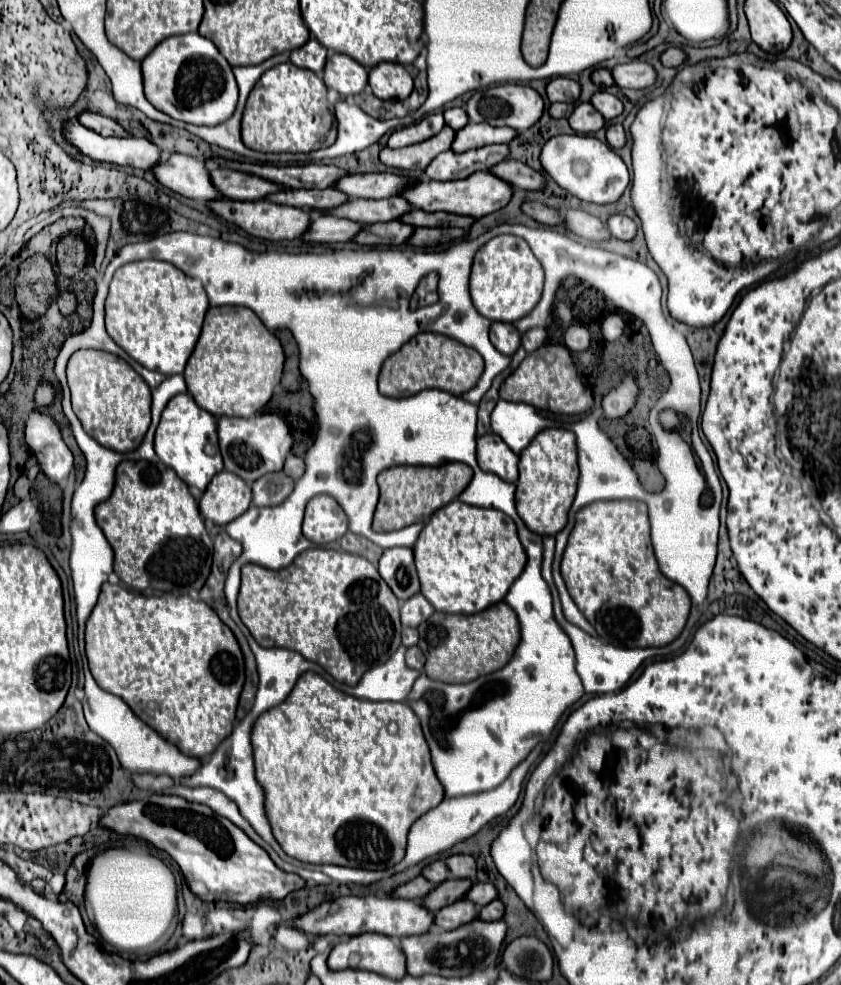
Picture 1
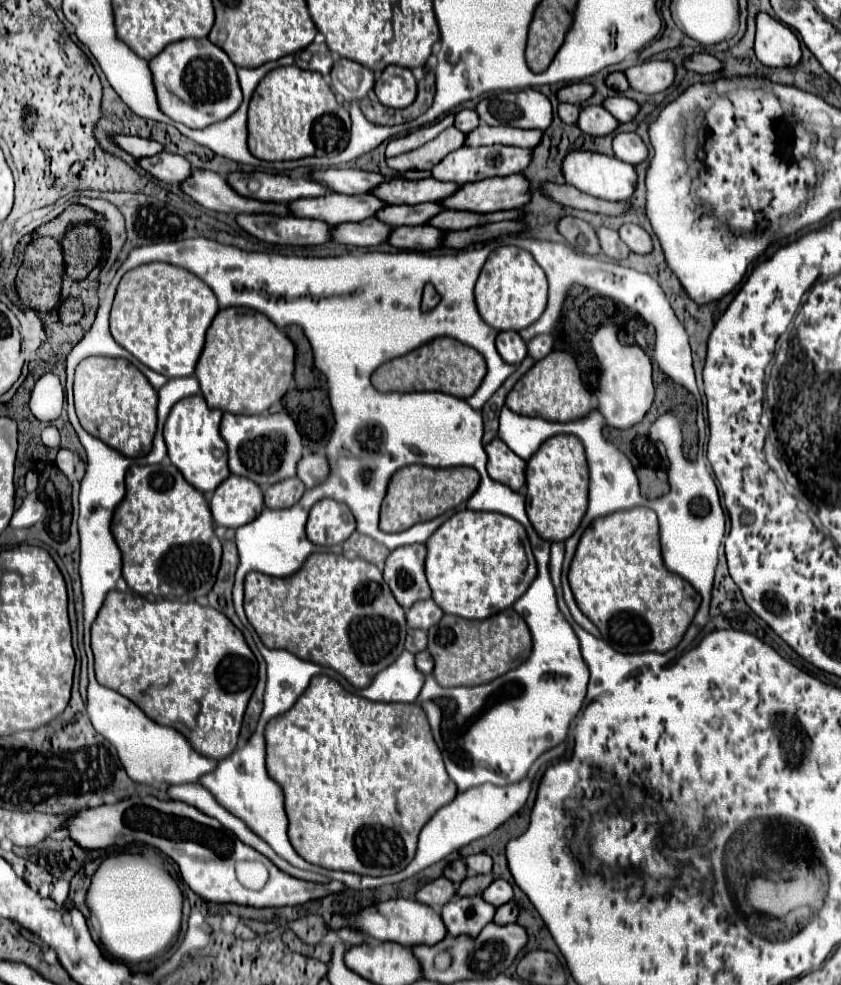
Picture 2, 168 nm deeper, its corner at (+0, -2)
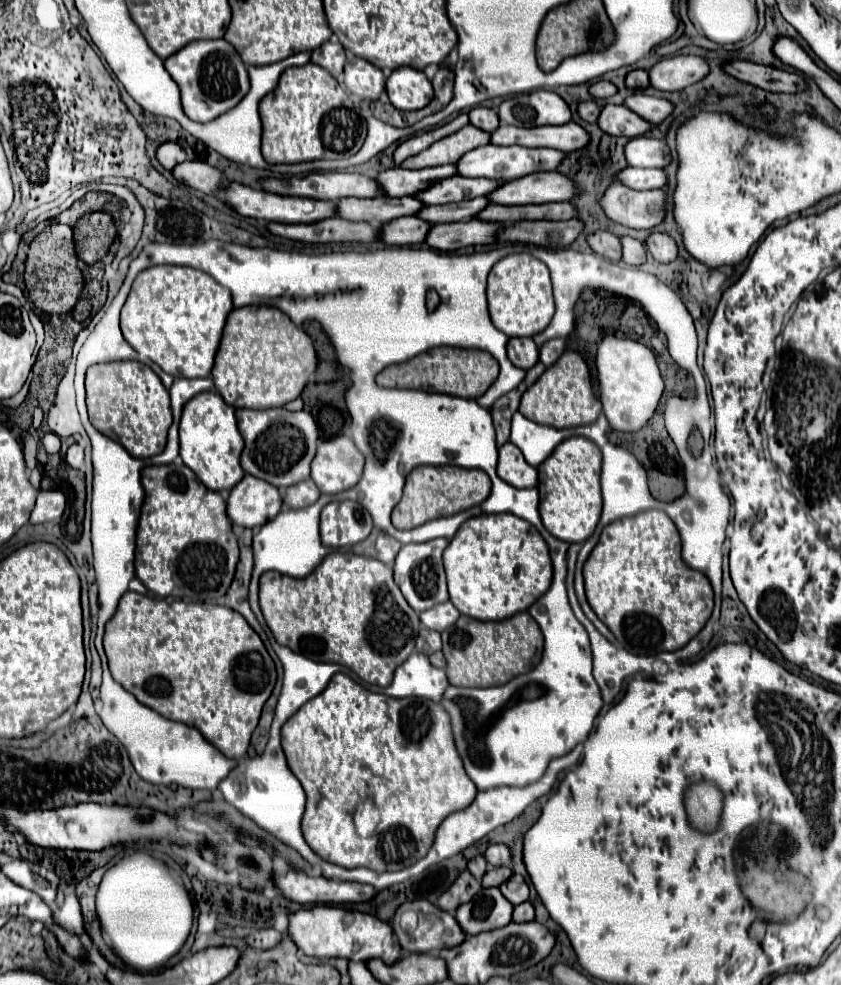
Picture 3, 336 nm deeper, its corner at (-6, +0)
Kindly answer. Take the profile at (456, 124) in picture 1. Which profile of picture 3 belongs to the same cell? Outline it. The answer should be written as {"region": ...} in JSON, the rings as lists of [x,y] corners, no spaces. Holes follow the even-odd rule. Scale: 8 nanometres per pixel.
{"region":[[[472,108],[468,112],[468,118],[470,118],[470,124],[474,124],[476,128],[482,128],[484,132],[492,132],[500,124],[498,114],[492,108]]]}

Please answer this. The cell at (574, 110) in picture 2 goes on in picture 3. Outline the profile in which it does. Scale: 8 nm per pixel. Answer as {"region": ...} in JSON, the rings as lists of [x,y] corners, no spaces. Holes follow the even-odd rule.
{"region":[[[594,100],[580,102],[580,104],[578,104],[578,116],[580,116],[584,122],[596,122],[598,114],[600,114],[600,106],[598,106]]]}

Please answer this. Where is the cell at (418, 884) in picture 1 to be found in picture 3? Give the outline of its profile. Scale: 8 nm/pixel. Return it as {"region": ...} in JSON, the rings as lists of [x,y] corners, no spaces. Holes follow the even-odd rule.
{"region":[[[462,872],[454,882],[452,886],[440,894],[438,898],[438,906],[450,914],[456,912],[456,908],[464,902],[470,902],[470,898],[480,890],[480,880],[476,880],[470,872]]]}

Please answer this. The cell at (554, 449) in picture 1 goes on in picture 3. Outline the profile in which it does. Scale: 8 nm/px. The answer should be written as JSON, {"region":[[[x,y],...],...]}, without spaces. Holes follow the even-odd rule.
{"region":[[[572,436],[560,442],[554,452],[538,466],[540,518],[546,530],[558,540],[584,542],[594,532],[602,510],[600,464],[602,454],[598,446],[584,436]]]}

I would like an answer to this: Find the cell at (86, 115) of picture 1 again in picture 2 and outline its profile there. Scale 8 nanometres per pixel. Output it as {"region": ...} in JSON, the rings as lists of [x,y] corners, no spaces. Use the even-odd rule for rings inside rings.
{"region":[[[116,136],[114,138],[126,152],[130,152],[134,158],[148,158],[164,152],[164,146],[154,140],[144,140],[136,136]]]}

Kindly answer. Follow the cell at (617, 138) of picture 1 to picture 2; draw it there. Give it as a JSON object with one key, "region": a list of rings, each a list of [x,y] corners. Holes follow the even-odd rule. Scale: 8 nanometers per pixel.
{"region":[[[632,132],[632,134],[618,134],[614,138],[614,154],[618,160],[628,162],[628,164],[640,164],[648,158],[648,148],[642,142],[642,138]]]}

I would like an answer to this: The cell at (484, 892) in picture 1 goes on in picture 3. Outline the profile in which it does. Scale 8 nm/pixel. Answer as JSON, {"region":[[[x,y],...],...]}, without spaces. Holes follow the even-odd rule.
{"region":[[[512,874],[510,880],[506,880],[502,886],[500,886],[504,898],[510,902],[510,904],[520,904],[520,902],[526,902],[528,900],[528,884],[524,882],[524,878],[520,874]]]}

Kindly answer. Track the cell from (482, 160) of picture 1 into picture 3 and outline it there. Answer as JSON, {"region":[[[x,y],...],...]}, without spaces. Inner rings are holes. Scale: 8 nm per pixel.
{"region":[[[486,144],[486,146],[480,146],[478,150],[470,150],[470,154],[464,154],[458,160],[456,170],[460,176],[482,176],[482,178],[506,182],[506,180],[514,180],[514,178],[522,178],[522,176],[540,172],[540,170],[556,170],[556,166],[560,164],[562,158],[564,158],[564,154],[554,148],[524,148],[524,146]]]}

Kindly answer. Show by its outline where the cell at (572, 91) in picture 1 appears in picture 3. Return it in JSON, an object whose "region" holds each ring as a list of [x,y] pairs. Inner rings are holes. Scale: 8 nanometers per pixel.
{"region":[[[598,80],[598,82],[592,82],[588,92],[594,96],[594,98],[608,98],[612,94],[616,94],[616,86],[612,82],[606,82],[606,80]]]}

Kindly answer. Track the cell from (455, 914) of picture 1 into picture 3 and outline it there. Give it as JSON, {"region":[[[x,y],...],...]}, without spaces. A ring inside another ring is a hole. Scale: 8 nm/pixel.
{"region":[[[482,888],[470,902],[458,906],[456,920],[472,936],[506,926],[512,920],[512,910],[514,906],[502,898],[498,888]]]}

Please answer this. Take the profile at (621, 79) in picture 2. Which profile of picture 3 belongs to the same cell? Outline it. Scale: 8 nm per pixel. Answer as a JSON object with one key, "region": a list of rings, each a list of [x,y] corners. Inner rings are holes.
{"region":[[[632,70],[626,74],[626,86],[630,90],[644,90],[648,86],[648,72],[646,70]]]}

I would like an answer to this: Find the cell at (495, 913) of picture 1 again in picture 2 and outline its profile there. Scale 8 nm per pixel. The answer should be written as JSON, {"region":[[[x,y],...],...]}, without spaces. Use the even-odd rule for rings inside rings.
{"region":[[[508,902],[508,904],[504,904],[504,906],[500,906],[498,910],[496,910],[496,924],[512,924],[512,922],[516,922],[518,920],[518,906],[516,906],[516,902]]]}

